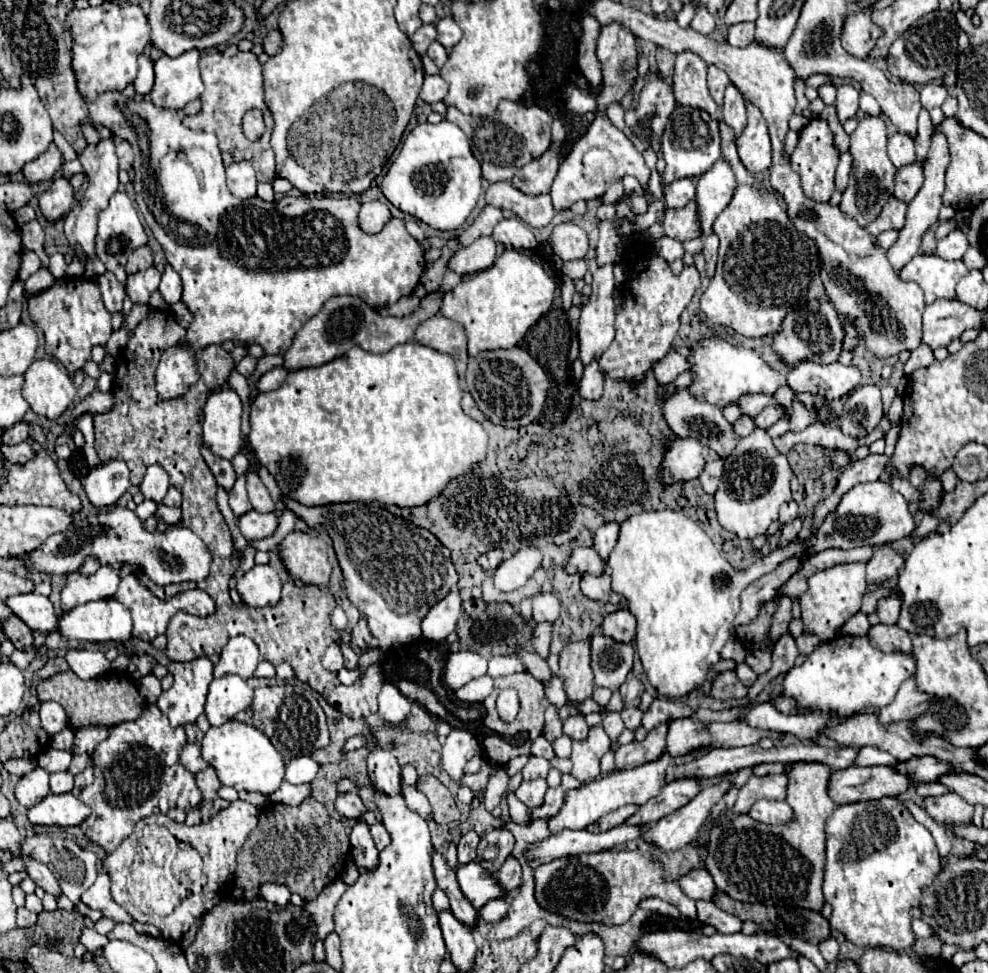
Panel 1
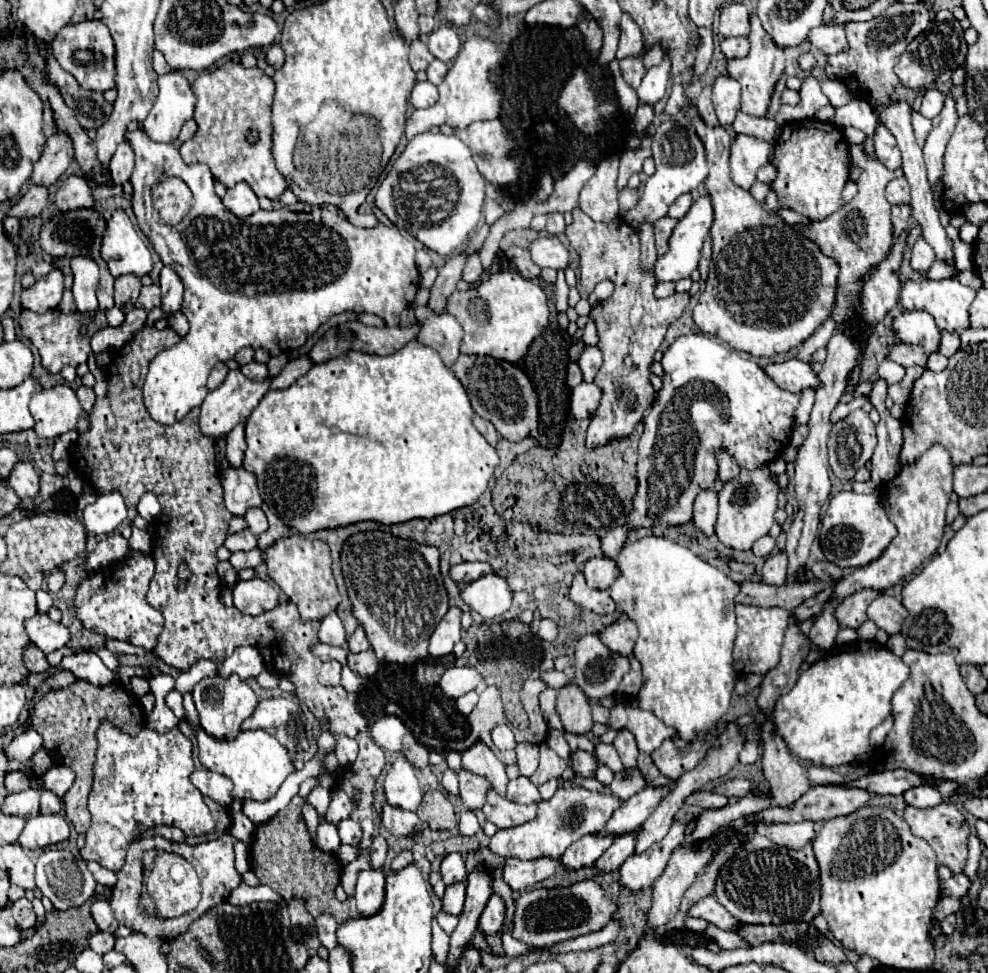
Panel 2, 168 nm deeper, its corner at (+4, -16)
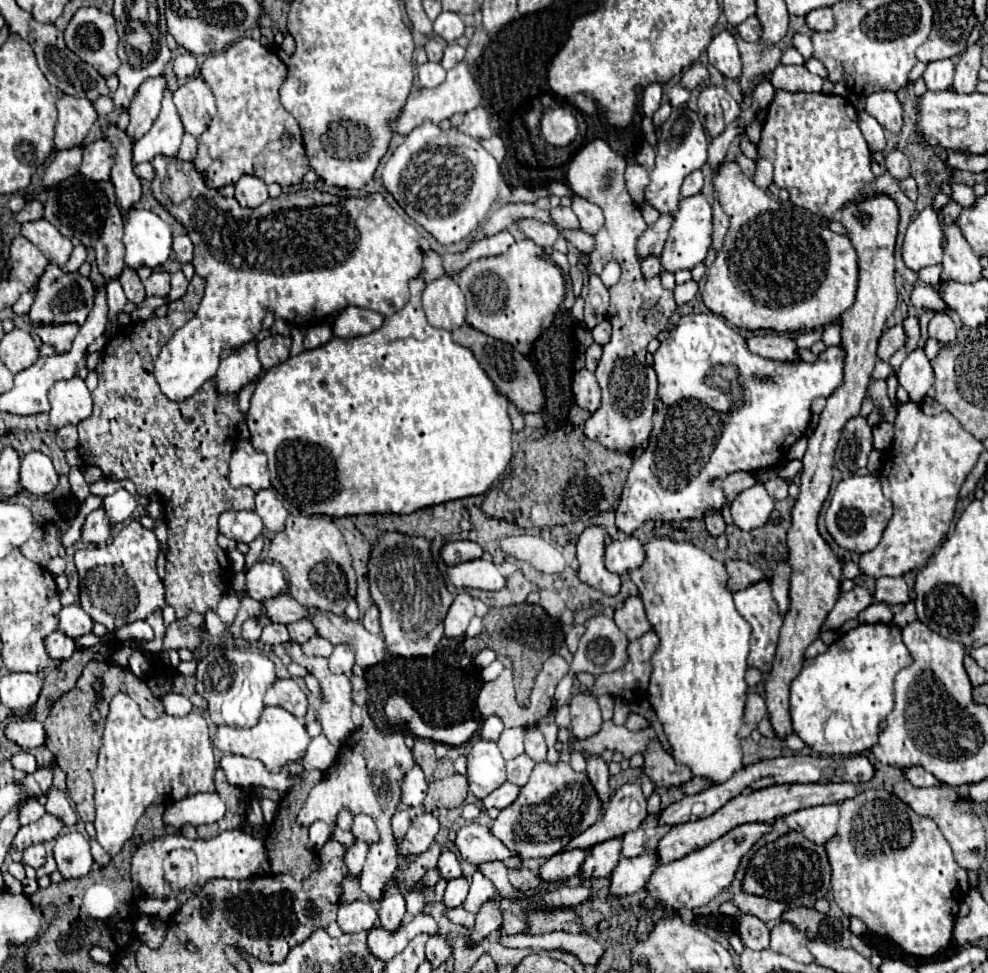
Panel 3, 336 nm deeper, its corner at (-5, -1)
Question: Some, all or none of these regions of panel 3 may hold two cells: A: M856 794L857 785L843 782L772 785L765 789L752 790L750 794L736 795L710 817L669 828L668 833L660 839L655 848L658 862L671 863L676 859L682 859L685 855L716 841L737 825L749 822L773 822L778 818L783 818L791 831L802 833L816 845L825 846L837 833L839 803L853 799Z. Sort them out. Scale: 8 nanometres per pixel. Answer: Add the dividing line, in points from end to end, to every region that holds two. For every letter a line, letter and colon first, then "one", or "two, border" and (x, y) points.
A: two, border (838, 804), (827, 803), (800, 808), (782, 817)

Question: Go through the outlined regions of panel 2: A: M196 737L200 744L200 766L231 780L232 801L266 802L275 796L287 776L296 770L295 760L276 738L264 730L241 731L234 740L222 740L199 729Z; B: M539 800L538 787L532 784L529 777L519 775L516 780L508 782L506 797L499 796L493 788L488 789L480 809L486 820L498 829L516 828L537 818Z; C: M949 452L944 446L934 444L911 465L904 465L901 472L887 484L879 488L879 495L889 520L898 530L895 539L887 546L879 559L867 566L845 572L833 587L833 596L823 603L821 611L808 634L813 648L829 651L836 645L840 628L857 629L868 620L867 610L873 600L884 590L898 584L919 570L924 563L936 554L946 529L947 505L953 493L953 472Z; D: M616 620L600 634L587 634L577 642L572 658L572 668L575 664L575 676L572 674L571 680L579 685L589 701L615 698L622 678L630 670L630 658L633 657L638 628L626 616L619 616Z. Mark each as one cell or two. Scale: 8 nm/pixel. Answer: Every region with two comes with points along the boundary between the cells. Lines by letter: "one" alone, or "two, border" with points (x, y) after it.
A: one
B: two, border (506, 796), (510, 801), (517, 803), (536, 804)
C: two, border (882, 592), (879, 589), (867, 587), (849, 595), (834, 611), (834, 616), (840, 627)
D: two, border (598, 635), (612, 651), (629, 658)

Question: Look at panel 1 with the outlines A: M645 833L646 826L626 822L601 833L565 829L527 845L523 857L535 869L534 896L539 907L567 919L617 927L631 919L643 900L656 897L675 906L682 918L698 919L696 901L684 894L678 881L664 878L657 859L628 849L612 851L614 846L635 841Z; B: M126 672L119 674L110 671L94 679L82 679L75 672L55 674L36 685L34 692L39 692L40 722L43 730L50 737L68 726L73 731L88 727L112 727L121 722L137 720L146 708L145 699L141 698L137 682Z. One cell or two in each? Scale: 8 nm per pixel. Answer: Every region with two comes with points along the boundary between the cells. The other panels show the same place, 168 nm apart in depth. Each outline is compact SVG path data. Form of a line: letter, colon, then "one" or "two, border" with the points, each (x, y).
A: two, border (611, 850), (562, 856), (542, 863), (535, 869)
B: two, border (39, 703), (49, 700), (55, 701), (65, 712), (68, 725)

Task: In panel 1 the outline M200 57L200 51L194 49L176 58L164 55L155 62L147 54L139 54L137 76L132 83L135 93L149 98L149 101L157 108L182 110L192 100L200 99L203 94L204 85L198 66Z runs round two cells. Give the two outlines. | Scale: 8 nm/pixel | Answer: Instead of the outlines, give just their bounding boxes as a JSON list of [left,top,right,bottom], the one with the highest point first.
[[147,50,204,110],[132,53,155,98]]

